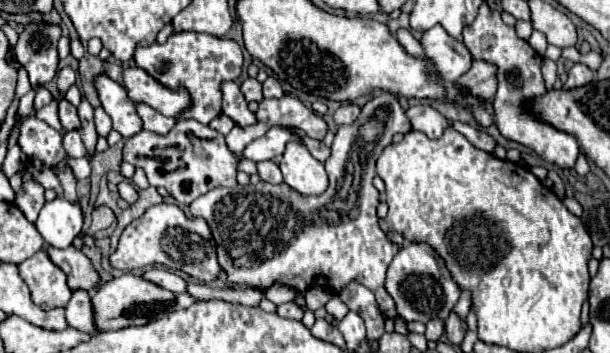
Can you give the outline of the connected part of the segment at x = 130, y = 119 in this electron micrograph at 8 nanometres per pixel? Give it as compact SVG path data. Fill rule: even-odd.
M108 74L94 76L94 88L98 92L98 100L102 108L110 114L114 130L118 130L124 138L130 138L142 130L140 116L136 114L136 106L124 96L122 84L114 82Z

